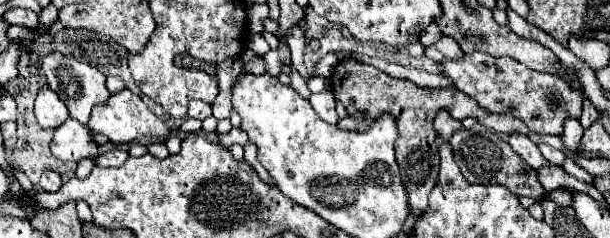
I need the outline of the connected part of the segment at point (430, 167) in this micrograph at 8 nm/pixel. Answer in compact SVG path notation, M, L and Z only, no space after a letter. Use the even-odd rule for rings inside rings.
M345 59L343 63L337 65L337 69L333 73L333 93L335 93L335 99L345 105L349 117L355 117L355 113L359 113L359 111L365 115L365 119L359 123L357 131L367 131L375 123L375 119L381 117L383 113L391 113L393 117L397 117L399 137L395 141L395 157L397 157L403 187L407 189L411 215L419 215L419 213L423 213L423 209L427 209L427 199L435 185L435 177L439 173L439 153L437 153L437 143L435 143L437 133L433 129L433 119L439 109L446 109L455 119L465 119L467 115L475 115L475 119L481 125L491 127L497 133L505 133L505 135L523 133L537 145L547 143L547 145L555 147L555 143L561 141L555 135L533 133L531 129L527 129L525 123L521 123L519 119L515 119L511 115L487 113L485 109L479 109L471 101L471 97L457 89L421 88L411 81L393 79L387 73L383 73L371 65L365 65L361 61L355 61L355 59Z

